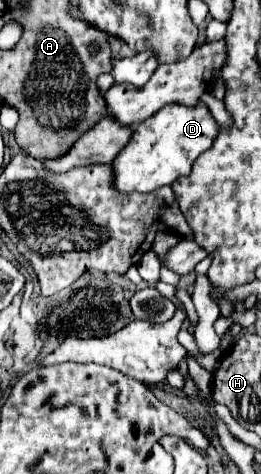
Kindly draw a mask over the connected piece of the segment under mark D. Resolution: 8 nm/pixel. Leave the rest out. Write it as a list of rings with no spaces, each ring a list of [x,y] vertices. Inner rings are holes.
[[[198,103],[196,107],[162,107],[158,115],[152,115],[132,129],[130,141],[112,161],[112,187],[118,193],[152,193],[170,185],[174,179],[190,173],[196,157],[212,147],[216,135],[218,123],[204,103]]]

